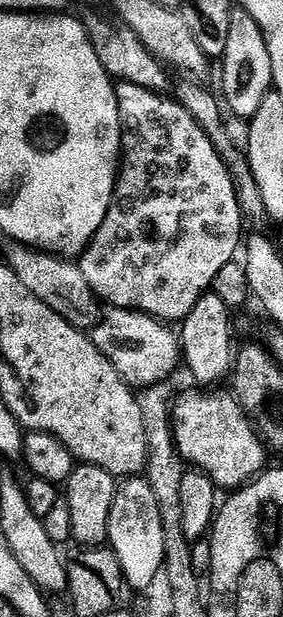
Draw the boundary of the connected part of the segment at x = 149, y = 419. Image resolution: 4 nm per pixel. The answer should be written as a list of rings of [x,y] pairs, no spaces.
[[[171,385],[150,386],[139,391],[142,420],[146,424],[146,440],[148,441],[148,465],[146,477],[160,501],[160,514],[163,516],[164,539],[168,541],[168,554],[164,557],[163,570],[188,570],[188,574],[198,574],[197,563],[192,560],[193,543],[184,531],[182,516],[182,500],[180,489],[186,473],[186,463],[176,448],[176,431],[172,421],[174,409],[174,393]]]

